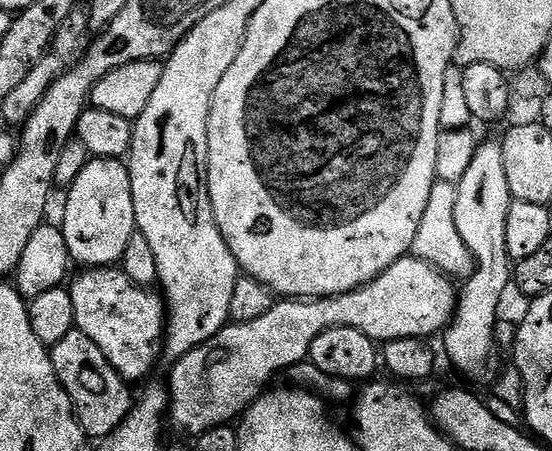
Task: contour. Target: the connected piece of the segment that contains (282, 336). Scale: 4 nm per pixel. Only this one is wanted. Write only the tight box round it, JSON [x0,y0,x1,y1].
[166,256,458,435]

